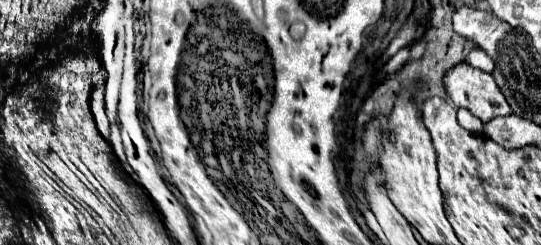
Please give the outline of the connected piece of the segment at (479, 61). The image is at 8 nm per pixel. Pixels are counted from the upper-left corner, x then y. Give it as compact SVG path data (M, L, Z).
M474 48L474 50L470 52L468 64L474 66L474 68L478 68L478 70L482 70L482 72L488 72L488 74L492 74L492 70L494 70L494 64L492 64L490 56L484 54L482 48Z

